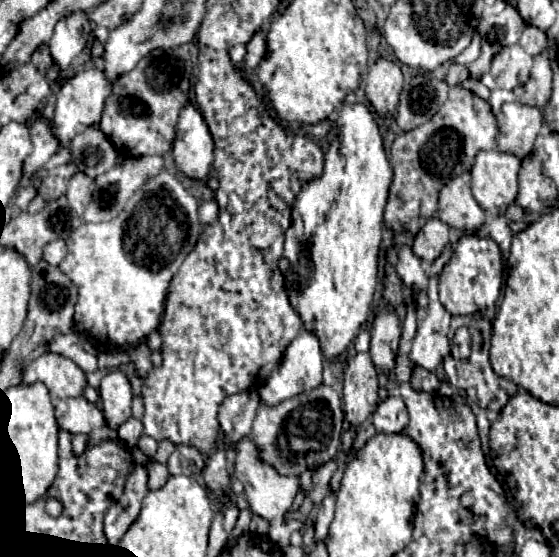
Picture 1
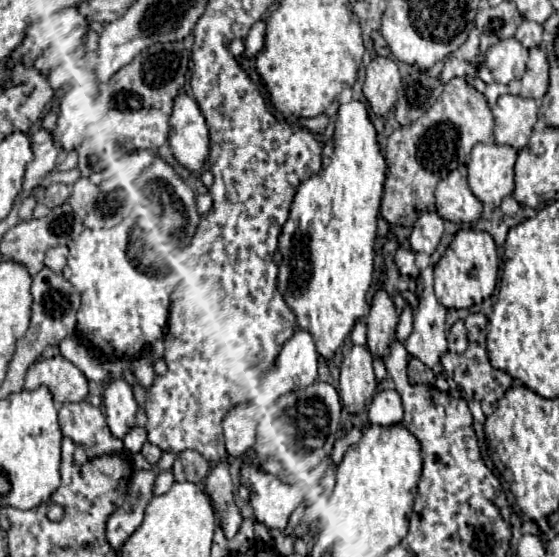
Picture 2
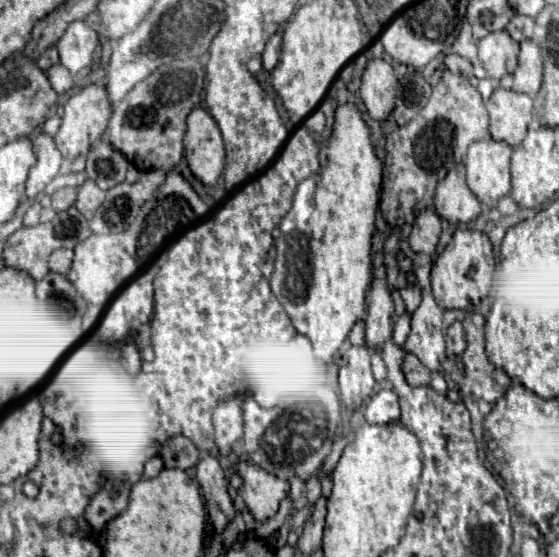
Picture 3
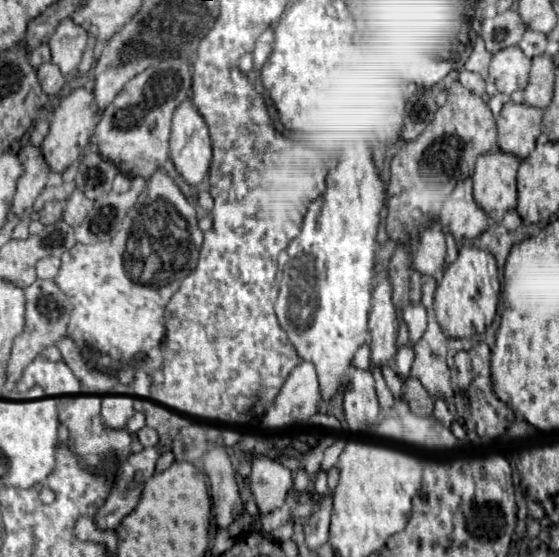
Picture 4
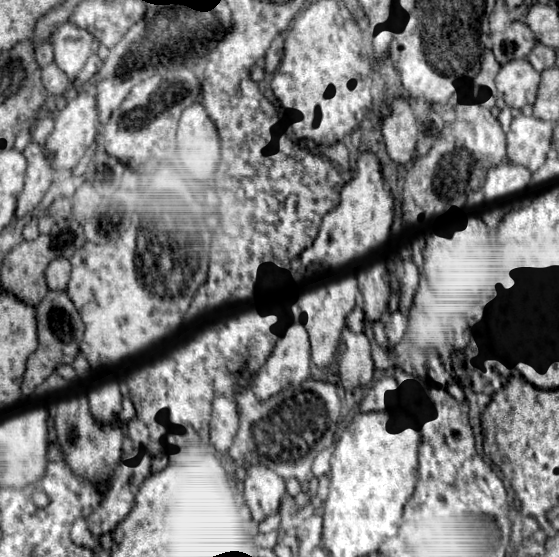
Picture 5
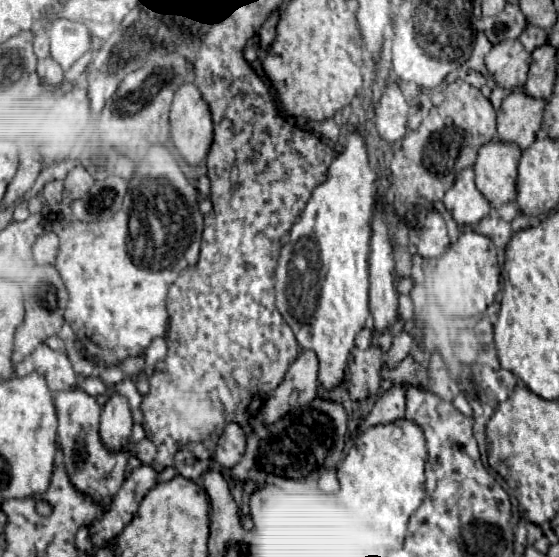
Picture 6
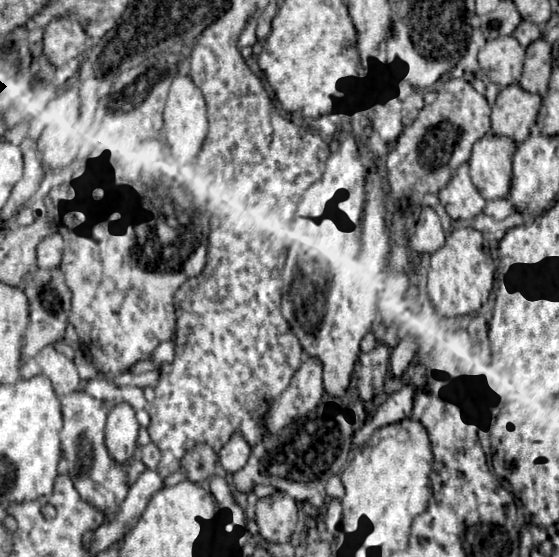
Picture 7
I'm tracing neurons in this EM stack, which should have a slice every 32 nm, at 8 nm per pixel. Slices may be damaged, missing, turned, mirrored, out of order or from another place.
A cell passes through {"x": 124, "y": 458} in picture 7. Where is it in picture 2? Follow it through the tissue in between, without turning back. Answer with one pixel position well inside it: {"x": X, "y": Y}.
{"x": 121, "y": 404}

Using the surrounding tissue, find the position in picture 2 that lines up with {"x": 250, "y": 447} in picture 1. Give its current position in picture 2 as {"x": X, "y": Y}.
{"x": 254, "y": 453}

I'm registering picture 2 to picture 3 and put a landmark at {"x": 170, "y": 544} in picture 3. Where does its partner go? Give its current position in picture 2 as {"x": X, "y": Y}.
{"x": 181, "y": 556}

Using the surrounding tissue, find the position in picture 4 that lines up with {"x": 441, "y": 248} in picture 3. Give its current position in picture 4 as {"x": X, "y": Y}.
{"x": 446, "y": 269}

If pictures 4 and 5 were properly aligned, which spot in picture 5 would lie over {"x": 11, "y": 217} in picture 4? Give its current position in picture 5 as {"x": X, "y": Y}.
{"x": 20, "y": 212}

